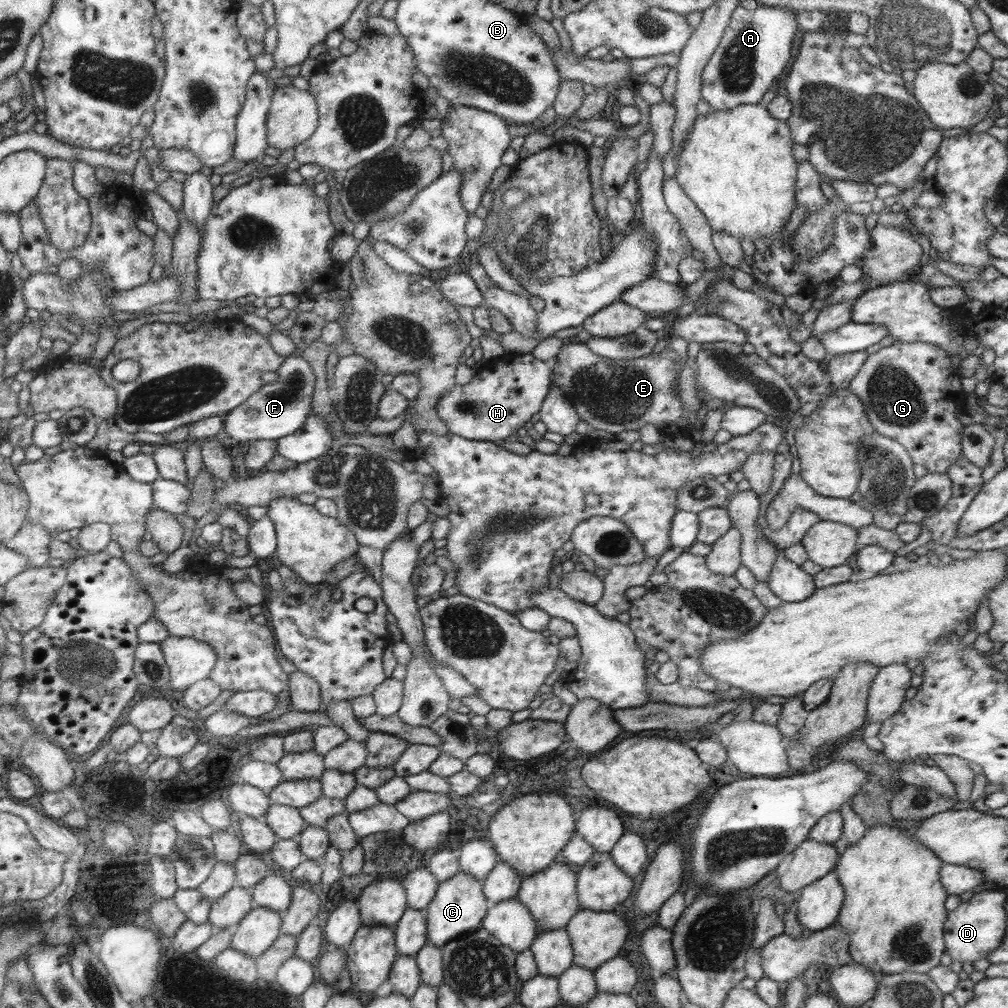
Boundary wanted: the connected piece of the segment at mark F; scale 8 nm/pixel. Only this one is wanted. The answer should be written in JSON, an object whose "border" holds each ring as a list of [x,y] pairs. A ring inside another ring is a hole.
{"border":[[[294,353],[281,361],[275,374],[275,380],[261,385],[247,401],[229,411],[227,417],[223,417],[224,432],[227,436],[239,442],[277,440],[301,428],[303,420],[312,413],[312,408],[309,408],[312,406],[315,384],[312,368],[299,353]]]}

